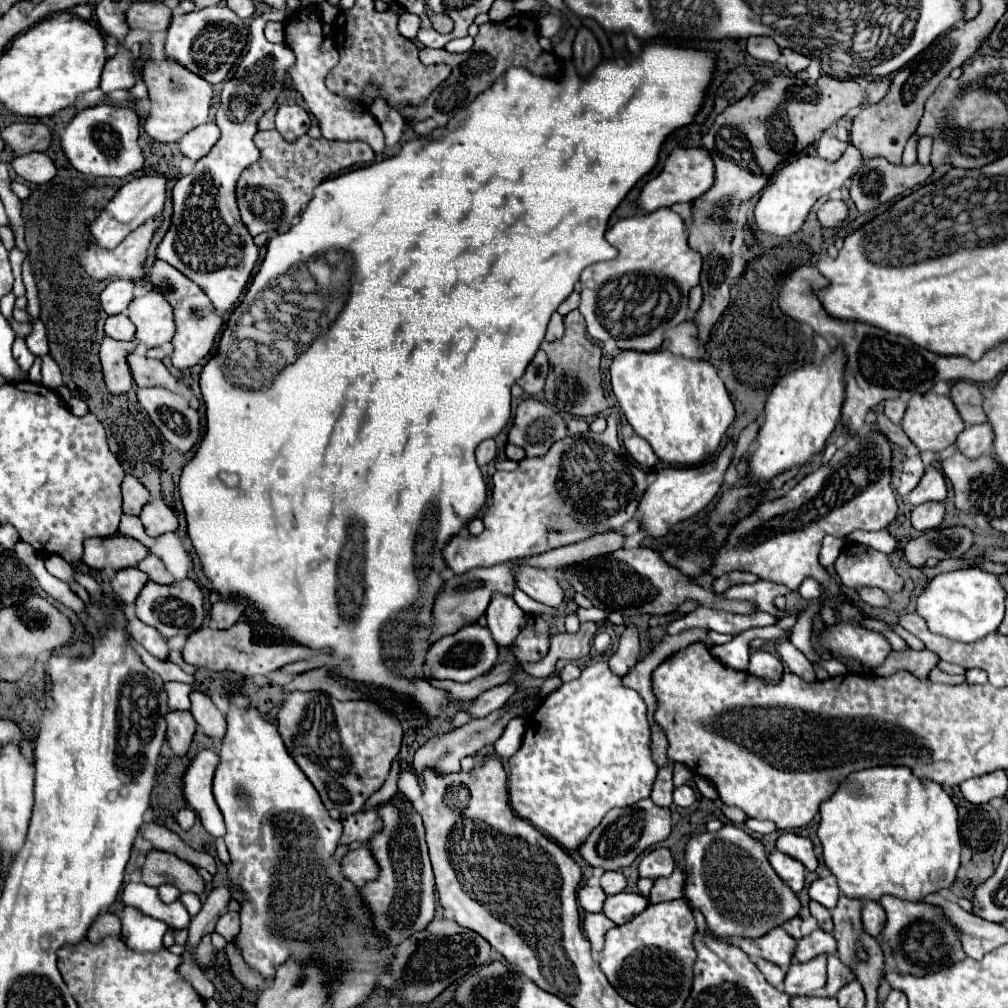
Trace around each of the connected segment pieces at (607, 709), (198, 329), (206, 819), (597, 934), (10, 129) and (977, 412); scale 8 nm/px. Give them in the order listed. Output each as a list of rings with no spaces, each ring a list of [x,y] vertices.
[[[593,662],[591,666],[583,668],[581,672],[581,678],[579,680],[571,680],[571,682],[565,682],[561,684],[559,690],[555,690],[553,694],[549,694],[541,704],[539,708],[527,718],[527,732],[525,732],[525,738],[523,738],[523,746],[511,756],[509,760],[509,802],[511,802],[511,808],[517,812],[517,816],[521,816],[523,820],[529,820],[537,830],[541,830],[543,834],[547,834],[553,842],[557,842],[559,846],[563,846],[565,850],[573,852],[579,848],[579,844],[591,834],[591,830],[601,822],[601,818],[611,810],[611,808],[617,808],[617,806],[631,806],[631,804],[637,804],[639,800],[643,798],[649,798],[651,794],[651,786],[653,786],[653,780],[657,776],[657,766],[651,758],[651,748],[649,748],[649,742],[651,742],[651,730],[649,730],[649,722],[647,722],[647,706],[643,702],[643,698],[631,690],[631,688],[625,688],[621,684],[621,678],[615,676],[607,662]]]
[[[157,260],[151,268],[151,272],[147,274],[147,280],[153,284],[153,288],[157,292],[163,292],[163,296],[167,298],[167,302],[173,306],[173,312],[175,312],[177,332],[173,338],[175,352],[173,352],[171,362],[177,370],[189,370],[213,352],[215,340],[219,338],[221,328],[223,328],[223,318],[215,312],[215,306],[211,304],[207,294],[193,280],[183,276],[179,270],[175,270],[167,262]]]
[[[201,750],[183,776],[183,796],[189,806],[201,814],[201,822],[211,836],[225,836],[223,814],[213,798],[213,774],[219,764],[219,756],[211,750]]]
[[[587,914],[585,922],[583,922],[583,928],[585,928],[585,936],[589,938],[593,950],[601,950],[603,948],[603,938],[605,938],[605,932],[609,928],[613,928],[615,924],[603,914]]]
[[[9,124],[1,130],[1,138],[5,148],[11,148],[15,156],[23,156],[27,152],[45,152],[51,144],[51,130],[43,124]]]
[[[955,382],[951,388],[951,400],[967,426],[987,422],[987,416],[983,412],[983,396],[973,382]]]

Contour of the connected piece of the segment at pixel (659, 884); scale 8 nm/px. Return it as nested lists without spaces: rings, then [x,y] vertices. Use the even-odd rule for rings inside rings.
[[[675,868],[671,876],[655,880],[651,894],[649,894],[649,902],[659,904],[659,902],[683,898],[683,882],[685,882],[685,876],[683,876],[681,868]]]

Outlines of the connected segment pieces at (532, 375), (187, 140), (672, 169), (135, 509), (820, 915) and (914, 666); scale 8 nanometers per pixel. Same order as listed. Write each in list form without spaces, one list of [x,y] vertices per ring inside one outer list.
[[[539,350],[535,354],[535,358],[531,360],[531,364],[527,366],[525,374],[521,376],[521,380],[517,382],[529,396],[535,396],[543,390],[545,378],[549,372],[549,364],[547,364],[547,354],[543,354],[543,350]]]
[[[203,124],[187,132],[185,138],[179,140],[179,148],[187,158],[199,160],[209,154],[209,150],[215,146],[217,140],[219,140],[219,128],[215,124]]]
[[[675,148],[659,176],[649,180],[645,188],[639,194],[639,206],[647,212],[653,212],[661,206],[673,206],[675,202],[693,202],[703,192],[707,192],[713,186],[713,160],[703,148]]]
[[[131,474],[125,476],[121,488],[123,488],[123,512],[131,516],[139,516],[141,508],[149,502],[147,488],[139,480],[135,480]]]
[[[811,900],[811,904],[809,904],[809,908],[811,908],[811,914],[817,918],[819,928],[823,928],[825,932],[833,932],[833,920],[831,920],[831,912],[829,912],[825,906],[821,906],[819,902],[813,902],[813,900]]]
[[[905,648],[901,652],[891,652],[883,666],[877,666],[873,672],[877,676],[891,676],[899,670],[907,670],[911,674],[915,674],[917,678],[925,678],[939,662],[939,656],[935,652],[929,650],[913,650],[913,648]]]

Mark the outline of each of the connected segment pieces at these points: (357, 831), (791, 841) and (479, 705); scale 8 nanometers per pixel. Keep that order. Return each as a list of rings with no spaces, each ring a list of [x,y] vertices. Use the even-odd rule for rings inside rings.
[[[331,810],[329,816],[343,824],[343,836],[339,844],[367,842],[383,826],[377,810],[357,812],[357,814],[339,814],[339,810]]]
[[[783,832],[777,840],[777,850],[799,860],[809,872],[817,868],[817,856],[813,852],[813,844],[805,836],[797,836],[793,832]]]
[[[515,682],[495,686],[495,688],[479,694],[479,698],[473,700],[473,704],[467,708],[467,712],[471,718],[485,718],[491,712],[503,708],[507,704],[507,700],[513,696],[513,692],[515,692]]]

